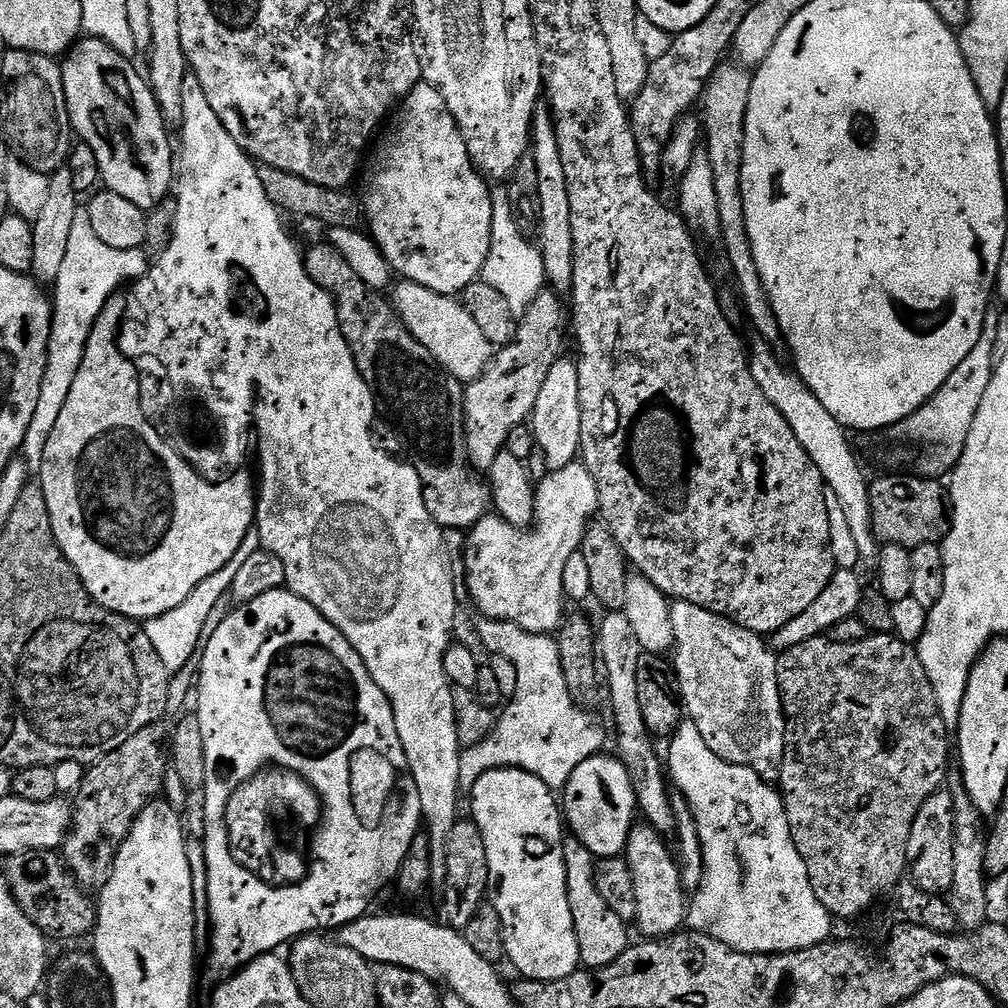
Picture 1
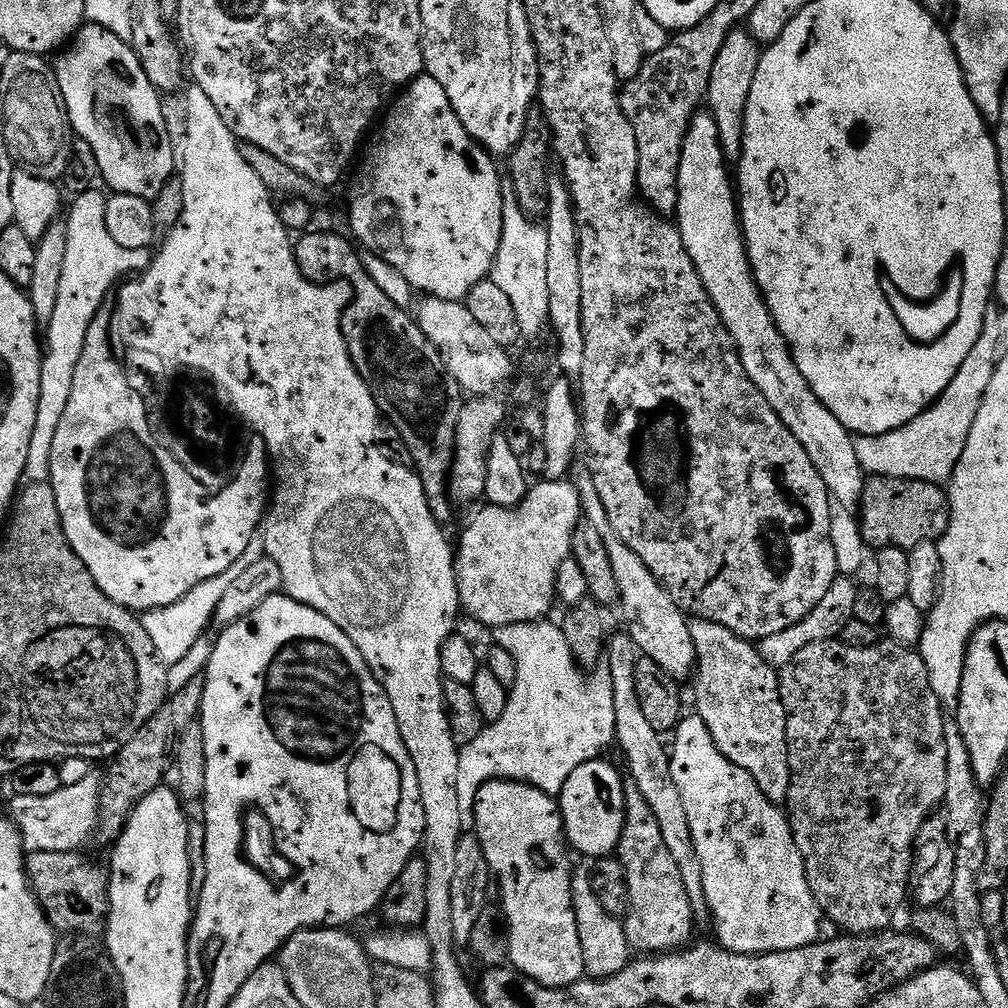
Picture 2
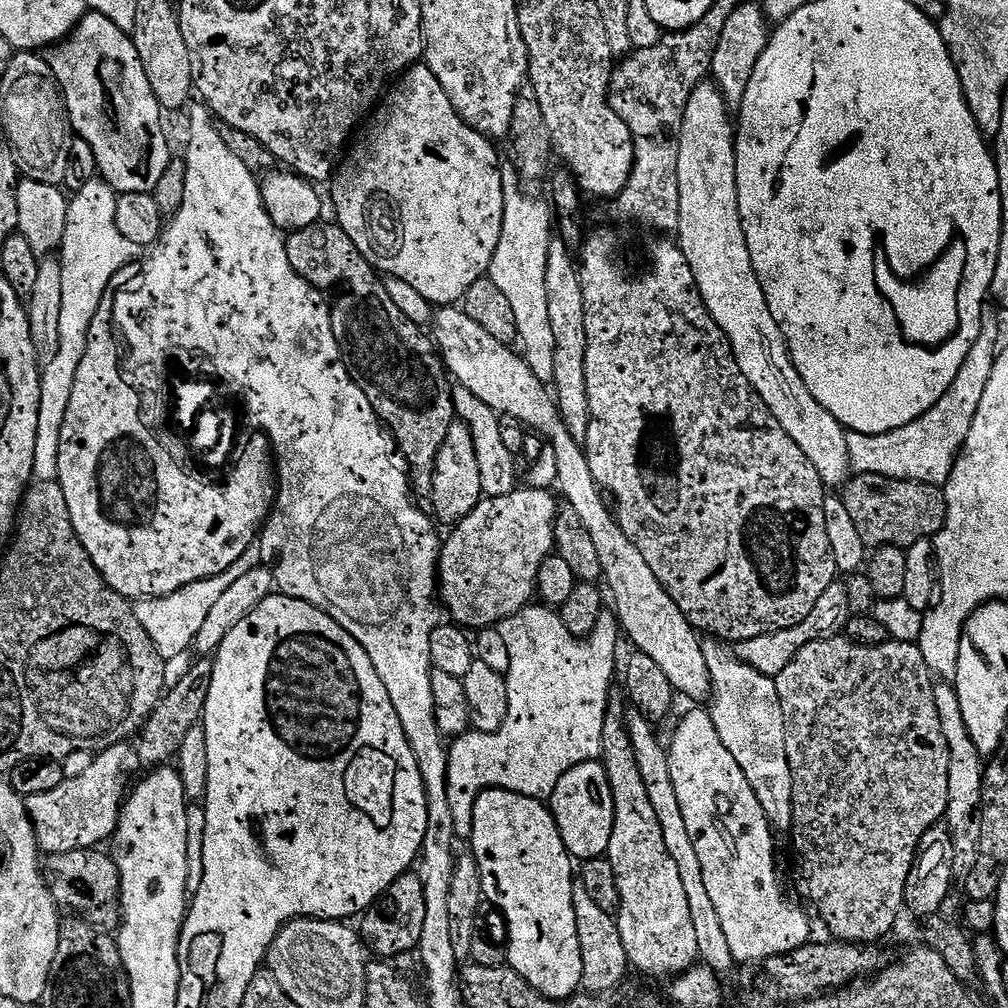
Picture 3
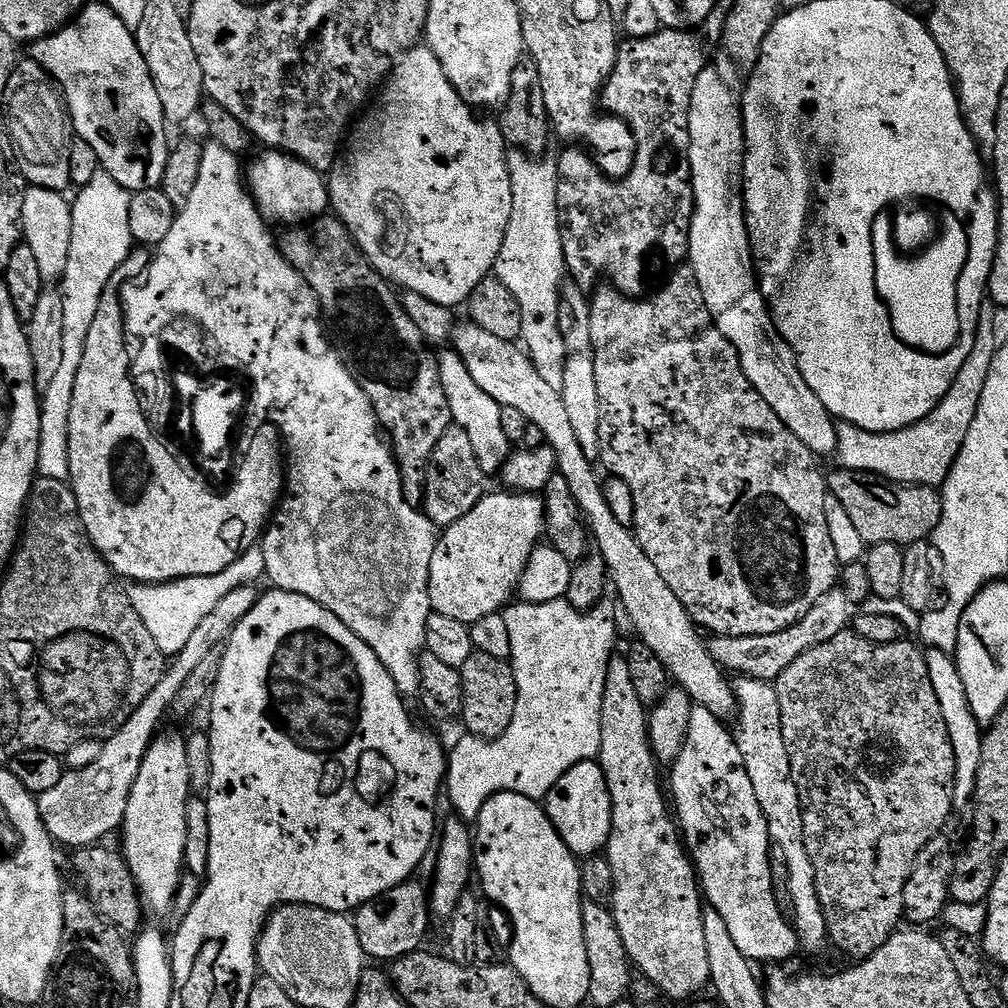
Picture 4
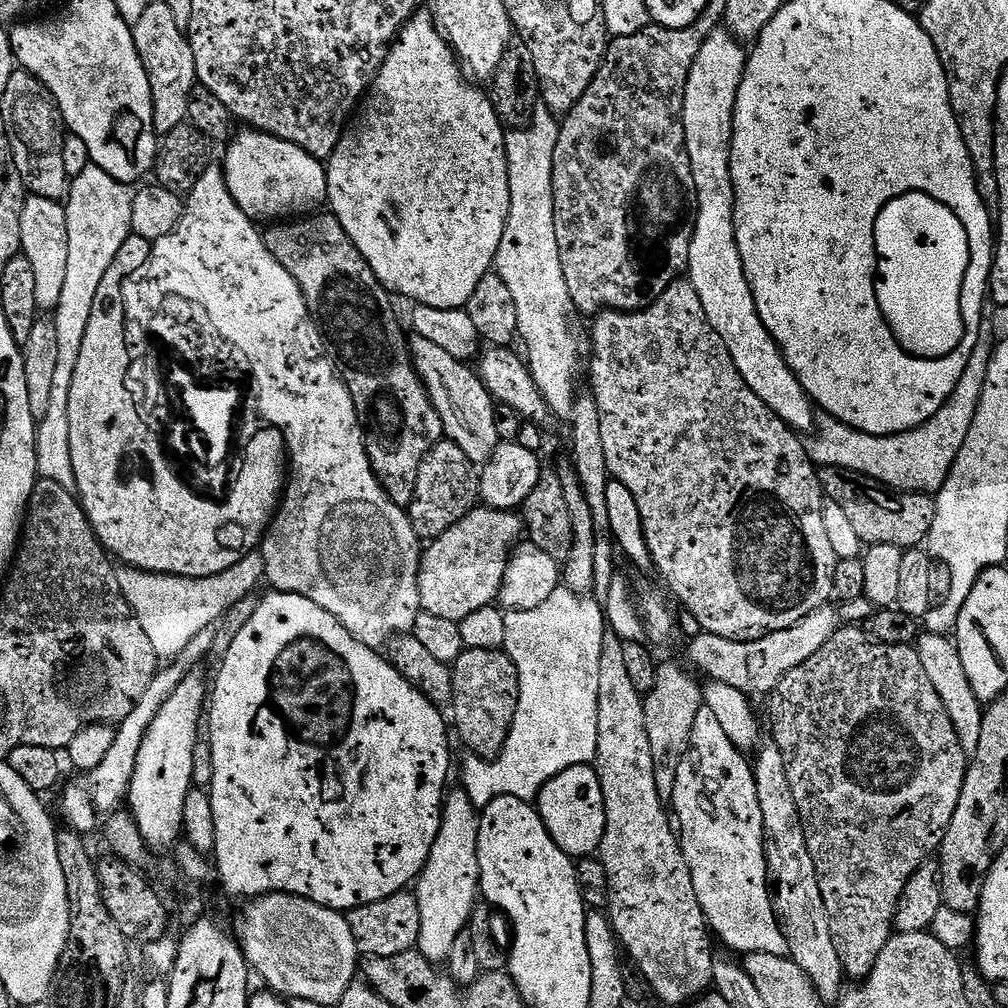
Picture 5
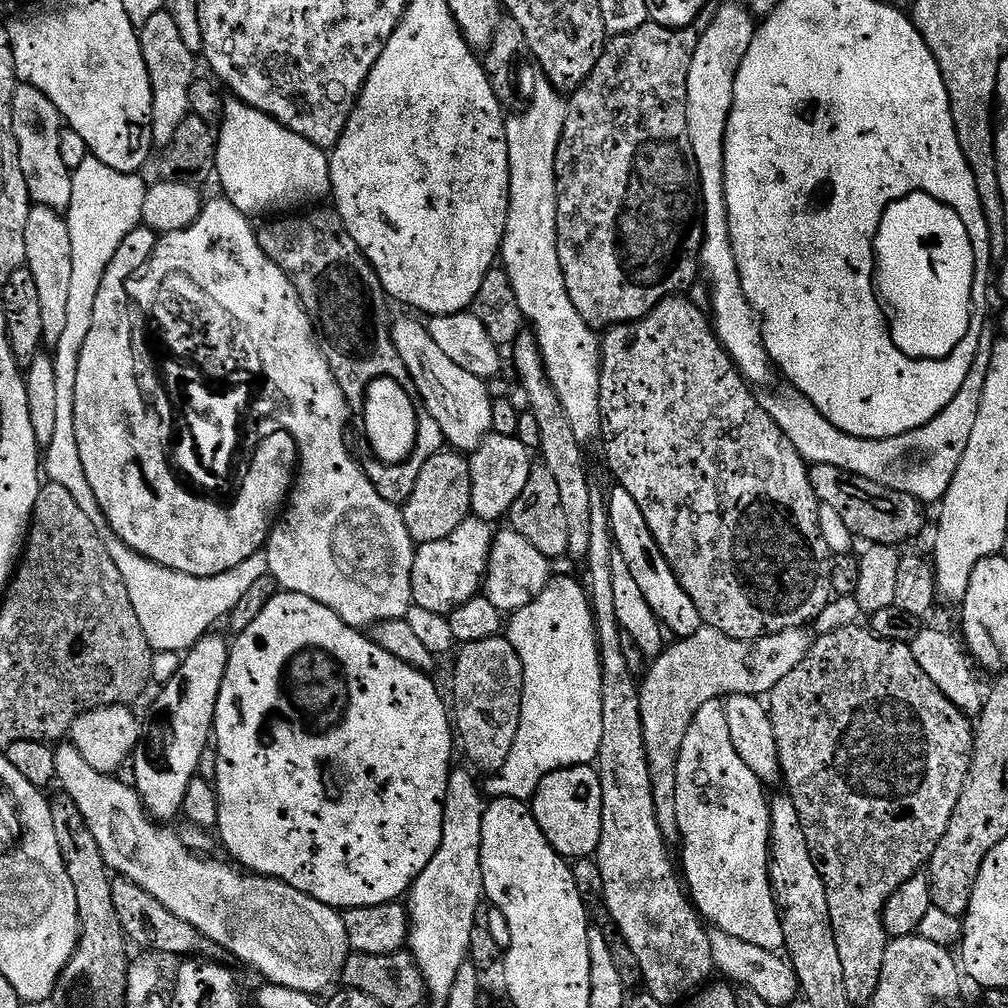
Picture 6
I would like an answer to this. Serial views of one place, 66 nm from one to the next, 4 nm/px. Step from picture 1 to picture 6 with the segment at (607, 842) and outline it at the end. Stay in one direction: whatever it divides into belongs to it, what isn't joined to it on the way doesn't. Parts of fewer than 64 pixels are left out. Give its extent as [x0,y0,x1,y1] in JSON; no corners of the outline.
[530,764,602,862]

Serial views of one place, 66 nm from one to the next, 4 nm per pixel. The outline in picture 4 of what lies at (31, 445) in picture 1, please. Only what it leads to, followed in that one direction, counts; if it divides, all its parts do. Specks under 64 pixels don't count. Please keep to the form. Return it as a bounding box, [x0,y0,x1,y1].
[38,174,134,480]

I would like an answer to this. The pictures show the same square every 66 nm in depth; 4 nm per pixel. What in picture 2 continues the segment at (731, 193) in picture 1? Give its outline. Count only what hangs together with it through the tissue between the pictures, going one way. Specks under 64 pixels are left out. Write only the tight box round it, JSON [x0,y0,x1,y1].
[707,30,761,162]

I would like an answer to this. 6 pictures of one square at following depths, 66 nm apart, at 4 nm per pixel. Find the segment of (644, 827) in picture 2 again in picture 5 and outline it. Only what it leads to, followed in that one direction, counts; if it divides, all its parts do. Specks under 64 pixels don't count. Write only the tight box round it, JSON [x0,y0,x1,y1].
[594,631,714,1006]

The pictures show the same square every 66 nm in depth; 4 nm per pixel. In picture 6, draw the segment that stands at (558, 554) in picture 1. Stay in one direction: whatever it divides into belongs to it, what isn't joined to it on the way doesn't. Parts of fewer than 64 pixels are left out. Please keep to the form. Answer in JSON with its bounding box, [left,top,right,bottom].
[412,518,494,617]

